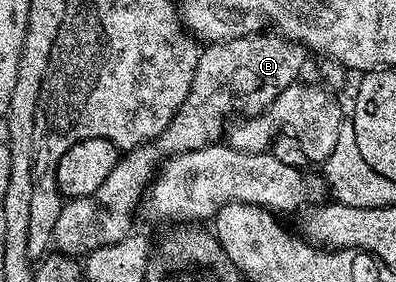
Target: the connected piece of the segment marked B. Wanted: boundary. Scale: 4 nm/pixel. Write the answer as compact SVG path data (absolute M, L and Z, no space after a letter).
M264 32L224 42L204 45L199 51L197 72L185 104L173 116L169 128L146 146L126 151L117 168L103 178L94 196L64 201L57 228L53 228L53 246L60 254L86 256L98 246L119 242L132 233L131 210L140 209L161 163L177 154L193 152L218 143L228 129L227 117L236 110L239 116L261 114L285 92L300 81L303 65L309 57L300 42L281 34Z

